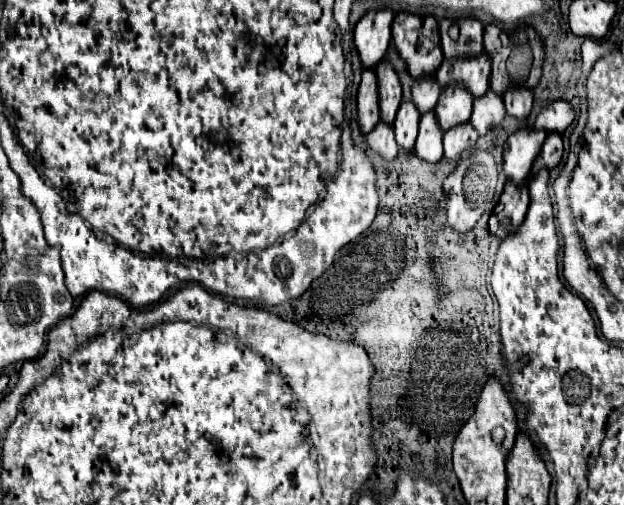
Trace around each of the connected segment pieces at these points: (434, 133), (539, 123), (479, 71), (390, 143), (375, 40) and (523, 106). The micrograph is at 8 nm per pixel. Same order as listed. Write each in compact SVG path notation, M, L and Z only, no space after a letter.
M427 112L419 120L419 136L415 142L415 154L423 162L437 164L443 158L443 132L435 120L433 112Z
M557 100L549 108L545 108L537 120L535 120L535 130L545 130L545 132L559 132L563 134L567 126L573 122L573 110L569 102Z
M483 54L471 60L443 60L439 70L435 72L435 78L439 80L441 88L449 84L459 84L465 86L473 98L479 98L483 96L483 92L489 90L489 72L491 62Z
M377 124L375 130L367 136L367 146L379 154L383 160L395 160L397 156L397 142L395 142L395 134L393 128L387 124Z
M391 10L367 12L357 22L355 46L363 62L363 68L375 68L383 60L391 42L391 22L393 22Z
M509 90L503 96L505 102L505 110L509 116L517 118L517 120L525 120L531 112L531 102L533 102L533 94L529 90Z

